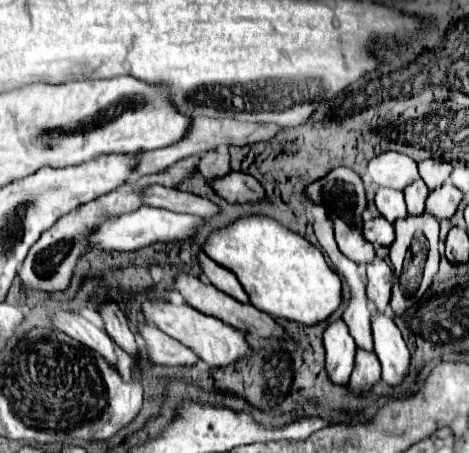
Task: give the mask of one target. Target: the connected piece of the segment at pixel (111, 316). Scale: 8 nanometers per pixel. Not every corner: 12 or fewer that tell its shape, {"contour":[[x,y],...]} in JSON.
{"contour":[[120,304],[98,306],[104,328],[122,350],[138,354],[136,336]]}

